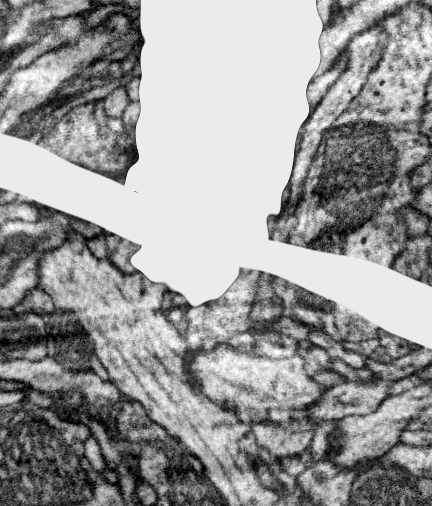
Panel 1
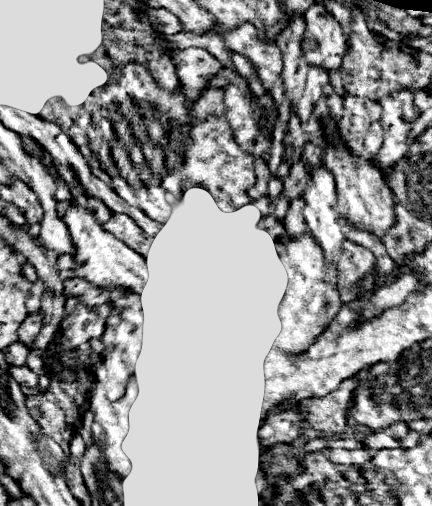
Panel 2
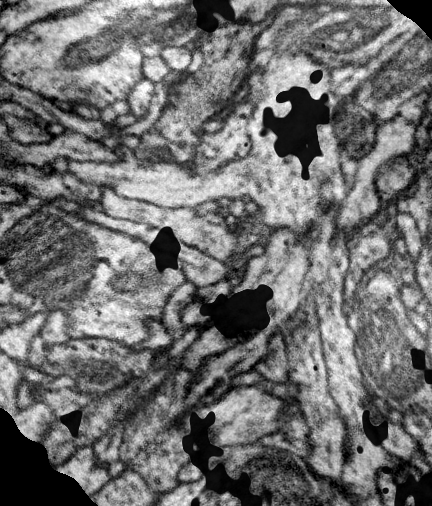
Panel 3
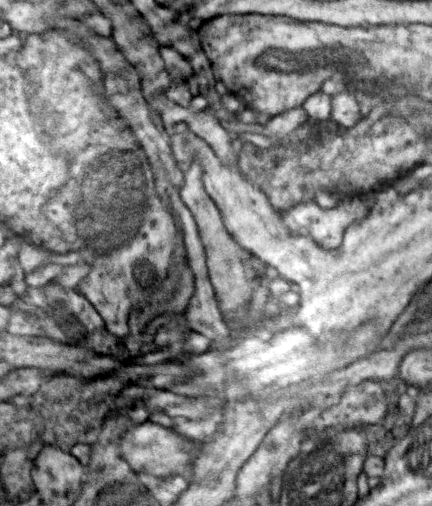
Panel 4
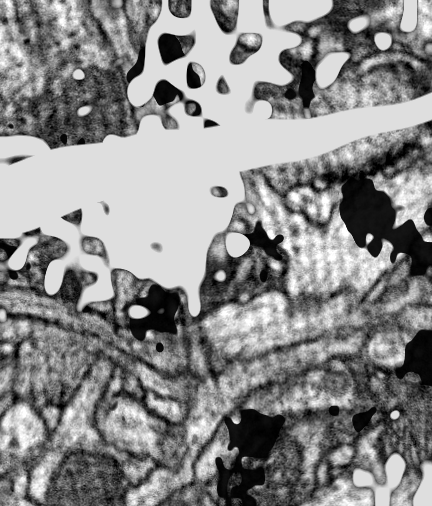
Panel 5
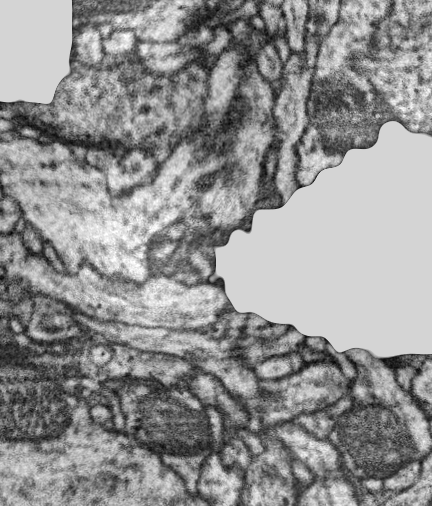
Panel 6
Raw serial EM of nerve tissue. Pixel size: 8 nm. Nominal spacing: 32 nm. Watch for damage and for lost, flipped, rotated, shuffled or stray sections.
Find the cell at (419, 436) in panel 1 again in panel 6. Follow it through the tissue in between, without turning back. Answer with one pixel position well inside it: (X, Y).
(404, 374)

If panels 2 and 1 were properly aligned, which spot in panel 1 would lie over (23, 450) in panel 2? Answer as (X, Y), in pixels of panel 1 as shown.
(25, 107)

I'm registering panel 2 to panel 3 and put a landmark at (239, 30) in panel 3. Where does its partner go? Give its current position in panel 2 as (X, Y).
(52, 432)

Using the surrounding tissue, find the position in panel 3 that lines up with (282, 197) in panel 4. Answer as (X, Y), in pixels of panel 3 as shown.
(186, 152)

